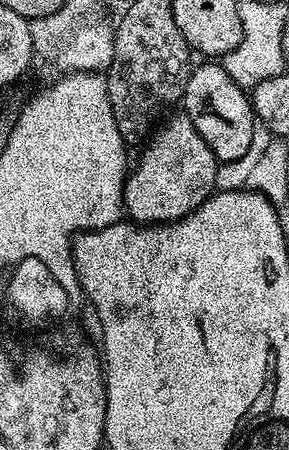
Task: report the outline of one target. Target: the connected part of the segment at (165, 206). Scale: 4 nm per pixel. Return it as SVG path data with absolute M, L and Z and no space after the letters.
M182 113L176 115L176 119L169 120L159 132L156 130L146 140L147 148L144 149L139 164L136 167L134 164L130 168L127 182L123 185L123 206L126 214L136 224L174 223L176 219L184 219L190 211L196 211L216 190L215 178L219 163L215 155L209 149L209 145L205 145L205 139L201 137L201 133L193 129L193 121L189 121Z

